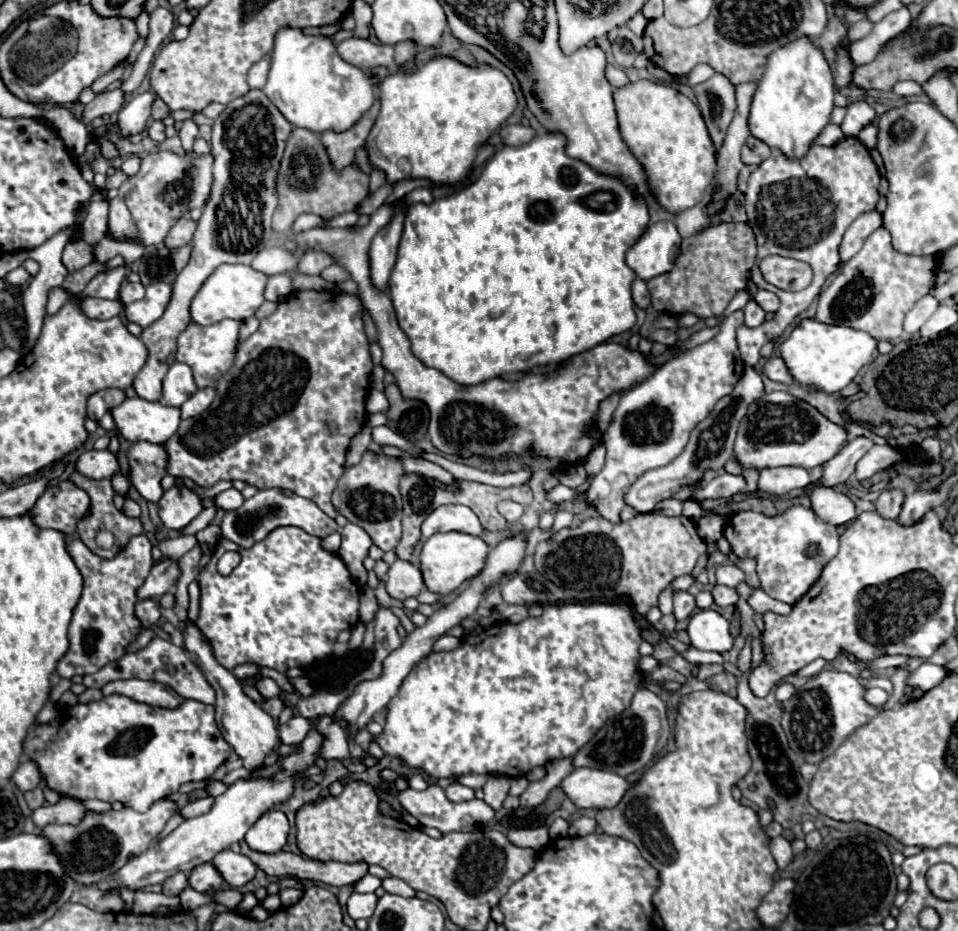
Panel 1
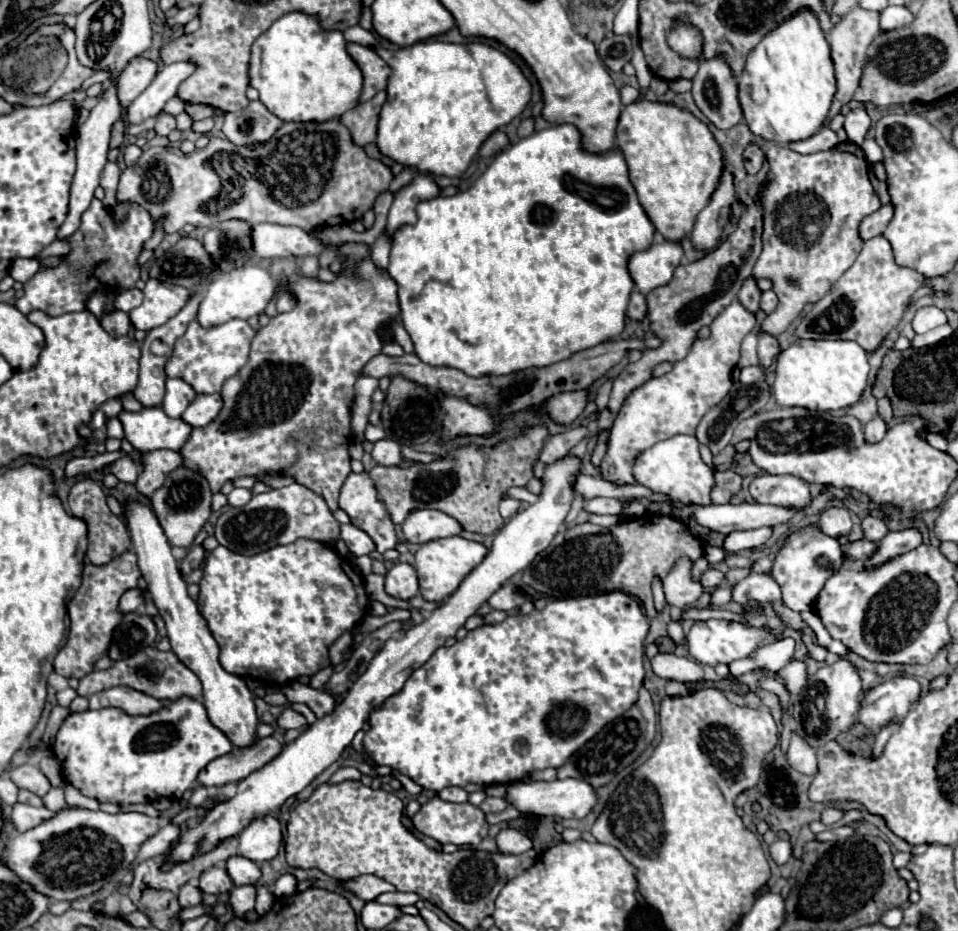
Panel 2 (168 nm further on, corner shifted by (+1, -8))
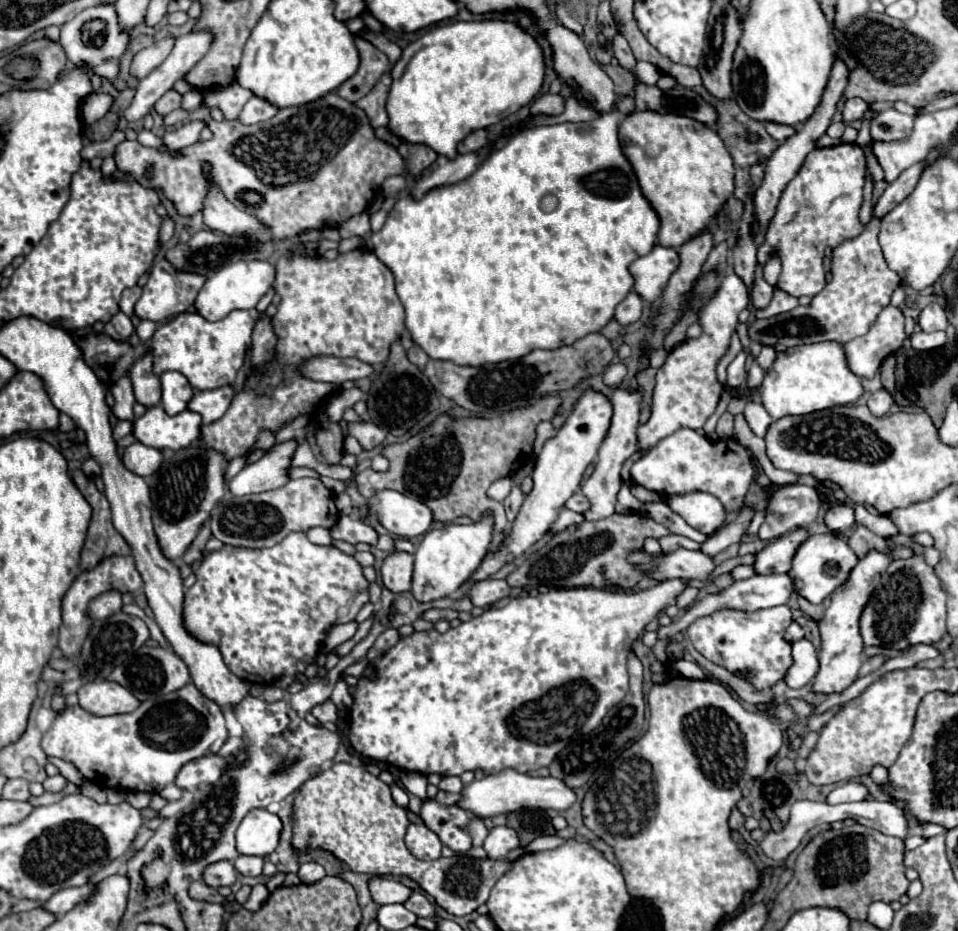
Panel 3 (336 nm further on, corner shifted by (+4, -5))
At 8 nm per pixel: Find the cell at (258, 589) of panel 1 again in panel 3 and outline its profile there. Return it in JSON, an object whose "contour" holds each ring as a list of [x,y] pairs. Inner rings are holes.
{"contour":[[[289,533],[281,543],[273,545],[273,547],[267,547],[267,549],[235,549],[231,545],[223,545],[223,549],[219,551],[213,551],[209,553],[199,569],[195,571],[197,575],[197,581],[193,587],[189,587],[185,591],[185,599],[183,599],[183,627],[187,629],[187,633],[191,637],[195,637],[197,641],[201,643],[209,643],[209,645],[215,645],[221,655],[223,655],[223,661],[227,665],[227,669],[237,675],[239,679],[245,679],[249,683],[259,683],[259,685],[267,685],[267,683],[273,683],[277,677],[283,677],[283,675],[299,675],[305,671],[305,667],[315,661],[317,653],[319,653],[319,647],[323,643],[323,639],[327,637],[327,631],[341,621],[341,609],[343,607],[349,607],[351,601],[361,593],[361,591],[367,591],[369,589],[369,581],[363,577],[363,567],[353,559],[353,555],[345,555],[343,551],[339,551],[337,547],[333,545],[327,545],[327,547],[321,547],[321,545],[313,545],[305,533]]]}

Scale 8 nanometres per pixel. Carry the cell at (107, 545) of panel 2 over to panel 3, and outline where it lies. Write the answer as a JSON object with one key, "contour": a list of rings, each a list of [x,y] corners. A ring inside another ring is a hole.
{"contour":[[[81,469],[73,471],[73,481],[83,493],[83,497],[87,499],[87,503],[93,507],[93,519],[87,531],[85,545],[81,549],[79,567],[87,571],[87,569],[93,569],[101,559],[109,555],[129,555],[129,545],[115,531],[111,523],[111,511],[105,495],[97,491],[95,483]]]}

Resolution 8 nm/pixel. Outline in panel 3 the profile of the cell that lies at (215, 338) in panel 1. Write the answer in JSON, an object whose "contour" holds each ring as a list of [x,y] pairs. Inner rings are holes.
{"contour":[[[257,309],[231,311],[221,321],[207,321],[199,313],[179,313],[171,321],[157,327],[151,339],[143,343],[145,353],[153,357],[153,373],[161,375],[165,371],[183,373],[193,389],[217,389],[223,385],[233,385],[239,369],[245,363],[247,349],[251,347],[251,331],[259,319]]]}

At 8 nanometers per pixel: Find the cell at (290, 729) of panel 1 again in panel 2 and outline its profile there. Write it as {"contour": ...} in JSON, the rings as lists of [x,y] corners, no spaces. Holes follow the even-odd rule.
{"contour":[[[268,736],[252,744],[250,748],[234,748],[226,756],[212,760],[200,774],[202,786],[224,786],[228,782],[240,782],[248,774],[260,770],[282,752],[282,742],[276,736]]]}

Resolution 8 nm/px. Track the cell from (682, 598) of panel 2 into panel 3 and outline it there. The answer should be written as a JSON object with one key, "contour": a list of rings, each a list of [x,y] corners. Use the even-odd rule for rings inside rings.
{"contour":[[[673,533],[661,537],[659,545],[661,545],[661,549],[665,553],[671,553],[671,549],[679,549],[679,547],[687,547],[687,549],[699,549],[701,547],[699,543],[691,541],[689,537],[685,537],[685,535],[673,535]]]}

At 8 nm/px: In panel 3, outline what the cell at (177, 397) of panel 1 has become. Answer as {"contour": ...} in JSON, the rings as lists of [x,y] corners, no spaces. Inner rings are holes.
{"contour":[[[169,371],[161,375],[161,383],[163,383],[163,399],[161,399],[163,409],[169,415],[183,413],[193,397],[193,387],[189,385],[189,381],[181,373]]]}

